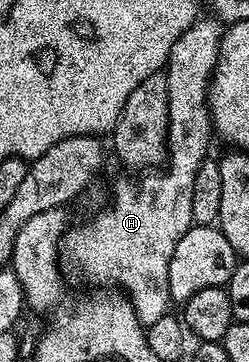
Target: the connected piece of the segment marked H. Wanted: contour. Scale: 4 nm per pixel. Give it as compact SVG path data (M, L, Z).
M200 17L188 29L184 31L176 41L176 45L172 45L169 60L164 68L166 72L166 80L168 81L168 129L166 130L166 153L164 166L161 169L151 170L143 177L139 183L133 183L130 179L122 179L114 187L114 200L107 205L103 211L98 211L94 215L94 219L86 219L79 227L71 226L66 234L62 236L60 244L60 255L66 263L83 279L86 283L91 283L94 287L102 287L98 289L117 289L121 294L130 300L130 304L134 307L136 317L142 322L143 328L150 327L152 321L160 321L160 317L164 317L171 310L172 300L170 298L170 290L168 289L168 265L172 261L172 253L176 253L176 245L180 245L180 237L184 237L184 233L188 233L188 229L194 223L192 217L192 181L196 181L196 169L200 169L200 165L208 157L206 151L210 147L210 135L212 139L212 124L210 122L210 76L214 73L214 66L218 63L218 46L222 43L223 24L217 18L206 19Z

